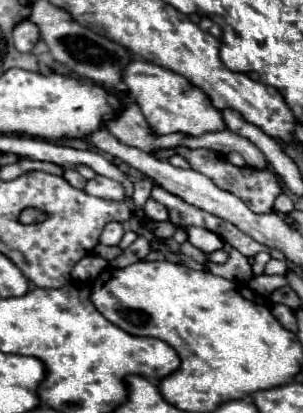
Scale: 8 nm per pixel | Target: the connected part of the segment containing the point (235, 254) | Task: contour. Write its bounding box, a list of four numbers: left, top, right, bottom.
[205,249,253,283]

